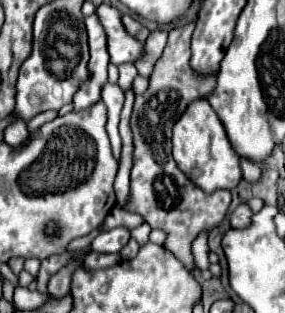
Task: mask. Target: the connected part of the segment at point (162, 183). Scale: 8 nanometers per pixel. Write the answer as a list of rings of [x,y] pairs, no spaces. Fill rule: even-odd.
[[[195,24],[176,27],[168,35],[168,43],[160,59],[156,61],[150,87],[136,95],[130,129],[134,139],[134,159],[130,171],[130,201],[126,211],[140,213],[152,229],[162,229],[168,235],[166,247],[182,261],[182,265],[192,271],[192,241],[200,231],[214,229],[226,215],[230,205],[230,191],[214,191],[206,193],[196,187],[172,159],[172,127],[194,99],[204,99],[216,85],[216,75],[200,77],[190,67],[190,37]]]

